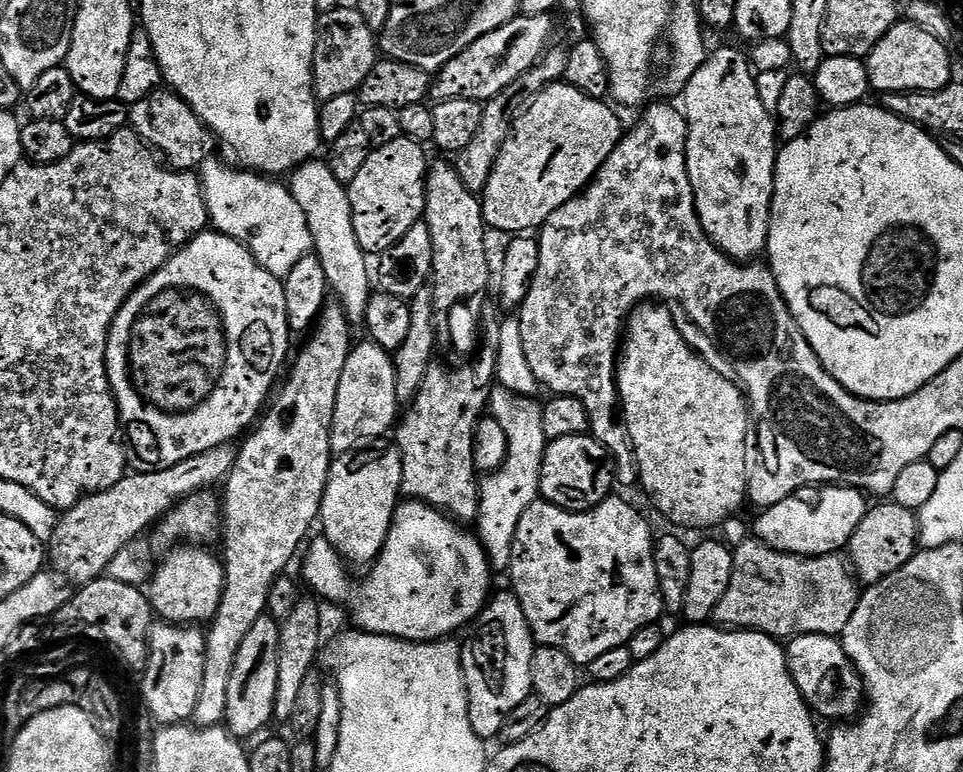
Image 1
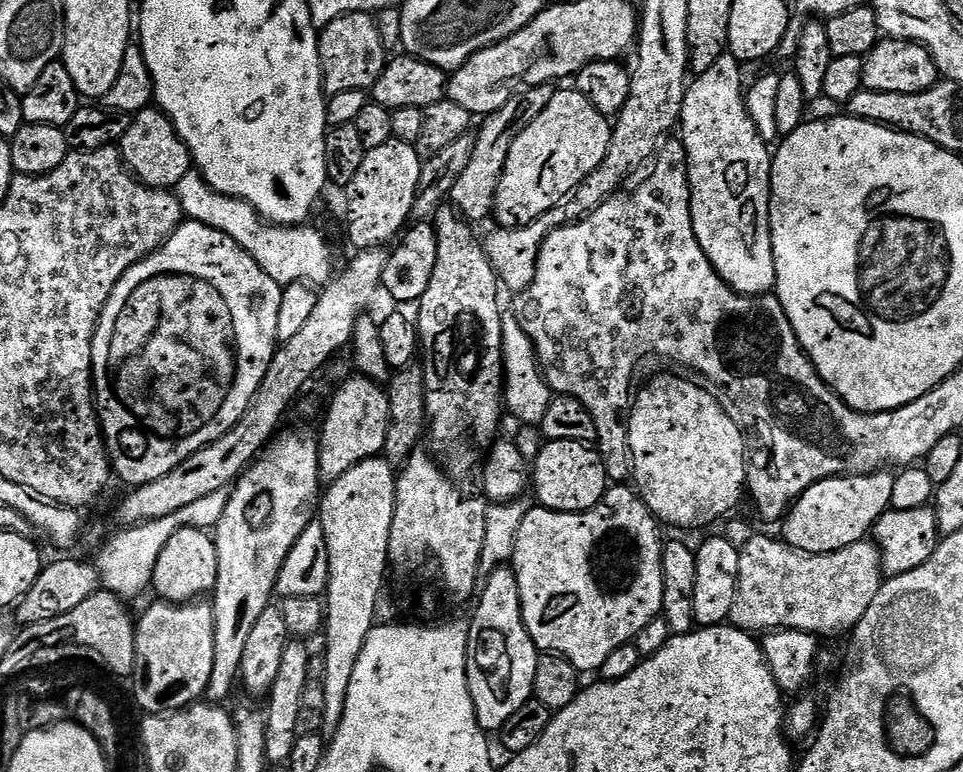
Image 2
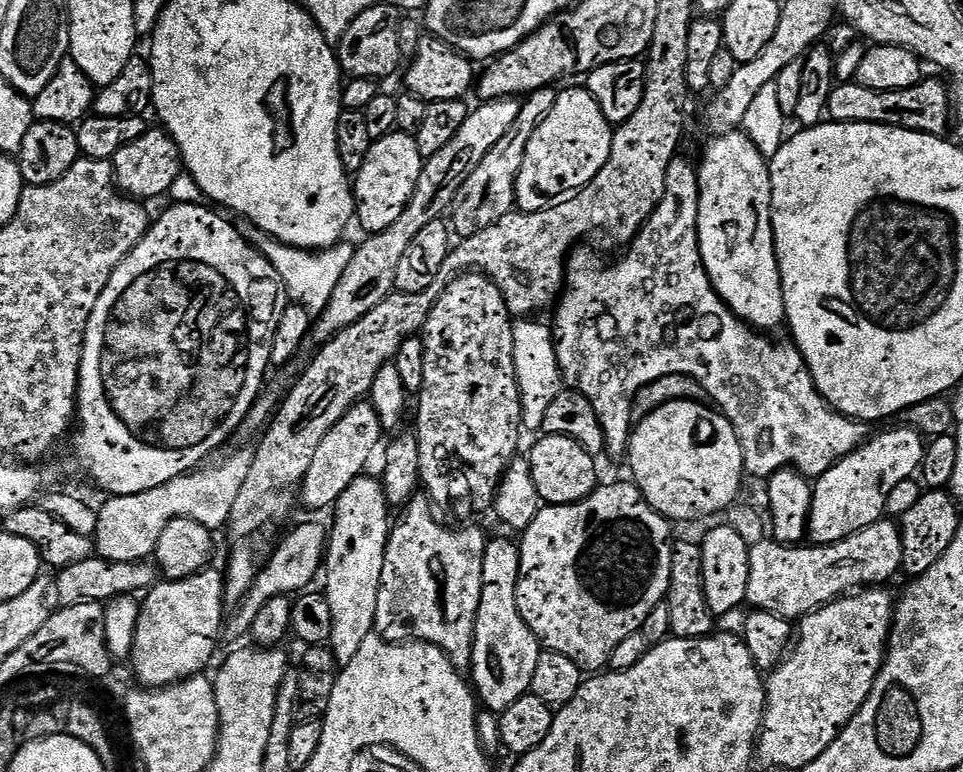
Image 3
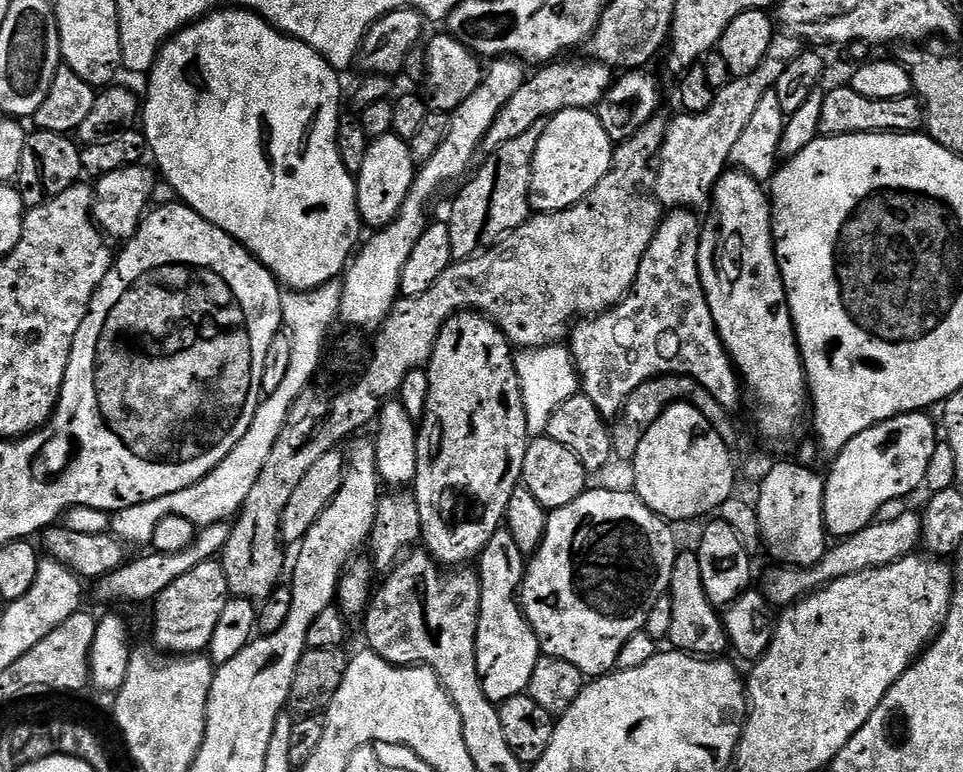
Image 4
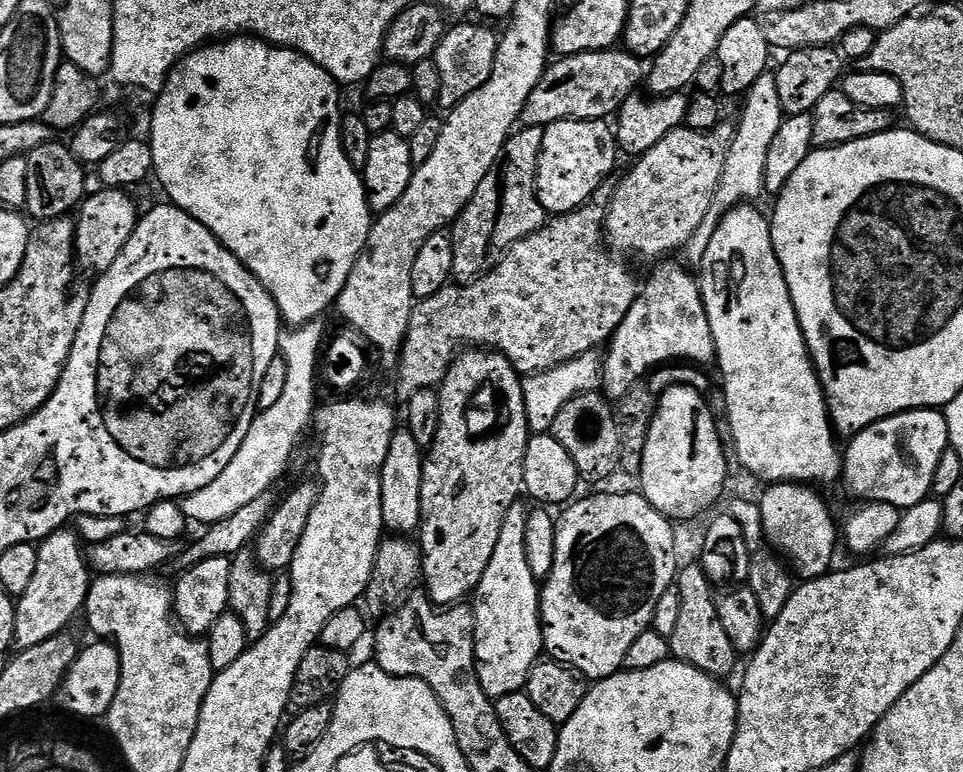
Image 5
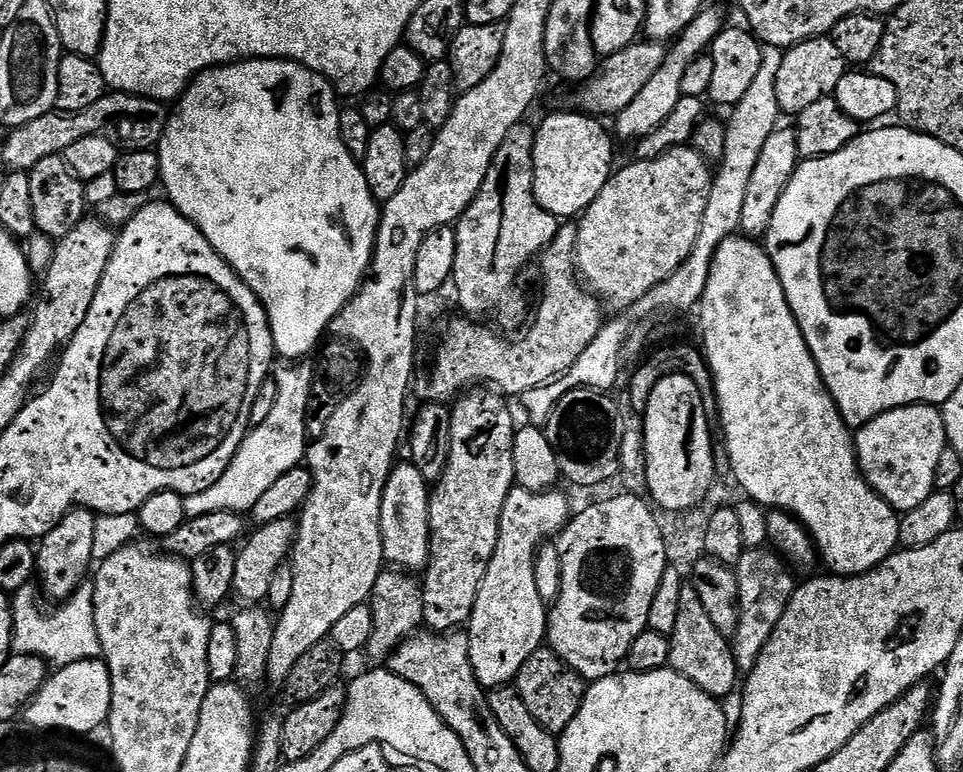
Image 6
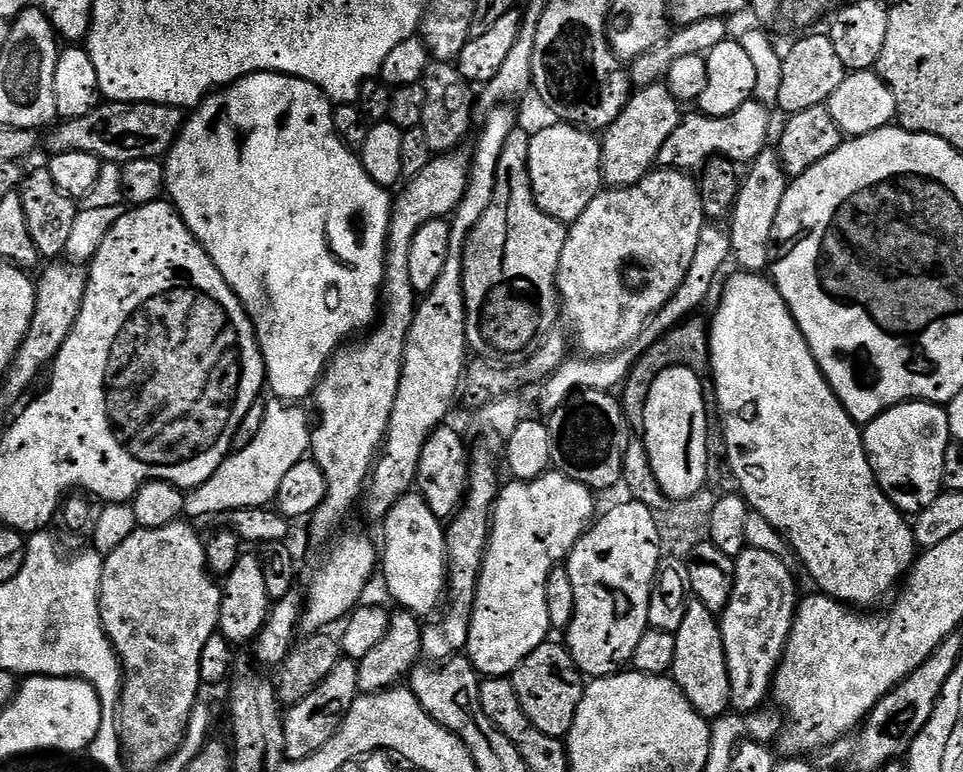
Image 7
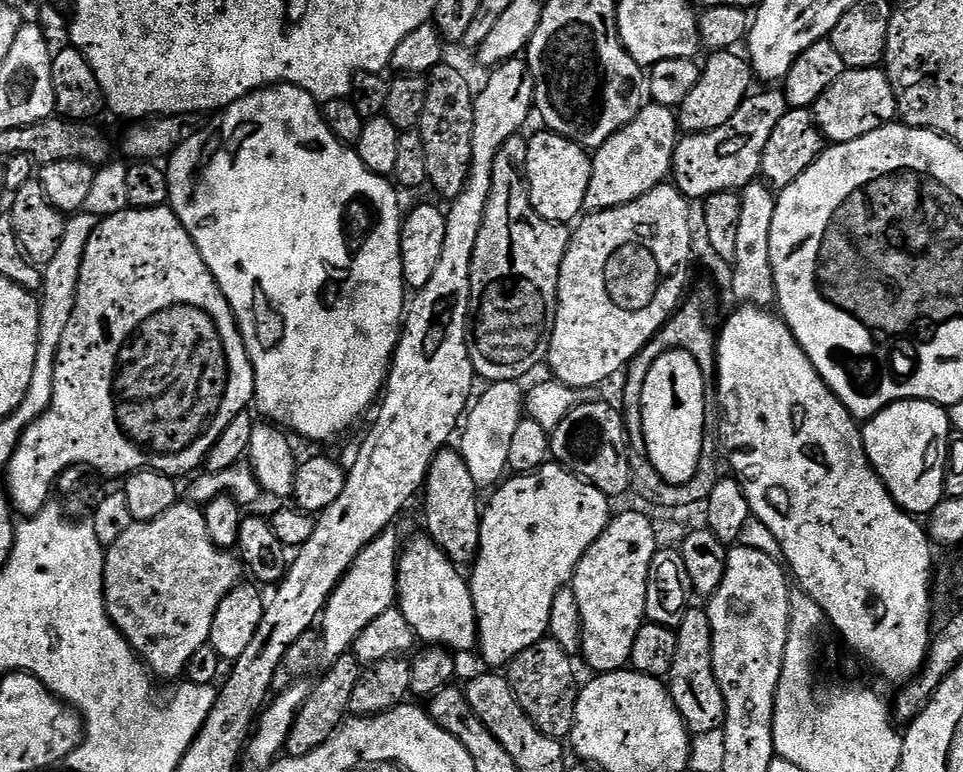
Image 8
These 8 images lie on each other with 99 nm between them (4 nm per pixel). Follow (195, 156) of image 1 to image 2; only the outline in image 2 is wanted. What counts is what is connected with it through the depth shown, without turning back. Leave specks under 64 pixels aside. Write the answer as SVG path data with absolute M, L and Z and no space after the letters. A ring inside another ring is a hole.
M156 106L146 107L129 119L128 129L120 137L118 147L129 172L147 188L175 190L178 182L194 168L190 150L182 142L178 130L174 130L168 115Z

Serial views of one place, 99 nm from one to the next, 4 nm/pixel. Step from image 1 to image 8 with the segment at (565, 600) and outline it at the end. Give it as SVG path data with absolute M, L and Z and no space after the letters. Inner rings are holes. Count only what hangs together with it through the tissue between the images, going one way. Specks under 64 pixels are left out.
M647 511L624 512L621 516L613 515L609 519L604 533L592 543L590 550L586 550L582 562L578 562L570 587L578 598L578 610L582 614L582 656L588 659L593 673L619 672L631 661L634 638L646 622L646 586L650 578L650 562L657 551L651 515Z

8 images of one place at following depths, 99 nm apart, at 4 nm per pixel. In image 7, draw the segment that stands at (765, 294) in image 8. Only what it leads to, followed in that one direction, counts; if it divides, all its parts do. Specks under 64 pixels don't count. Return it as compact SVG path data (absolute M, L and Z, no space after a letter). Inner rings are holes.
M766 150L758 154L758 158L747 165L746 171L748 176L746 172L730 223L726 228L732 247L730 256L734 262L736 259L737 269L763 273L774 256L772 247L774 218L778 218L778 206L782 206L782 198L786 194L790 180L784 175L780 154L776 150Z

